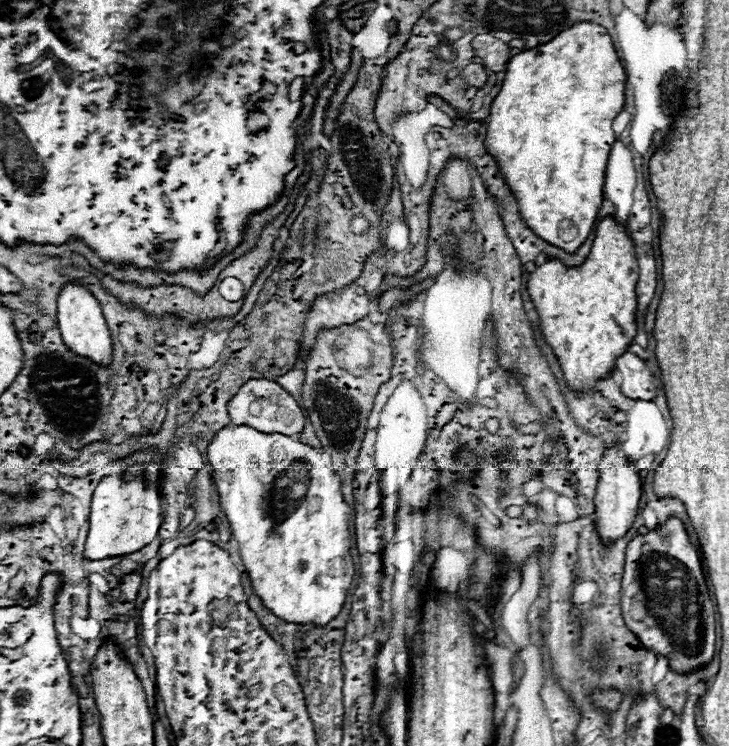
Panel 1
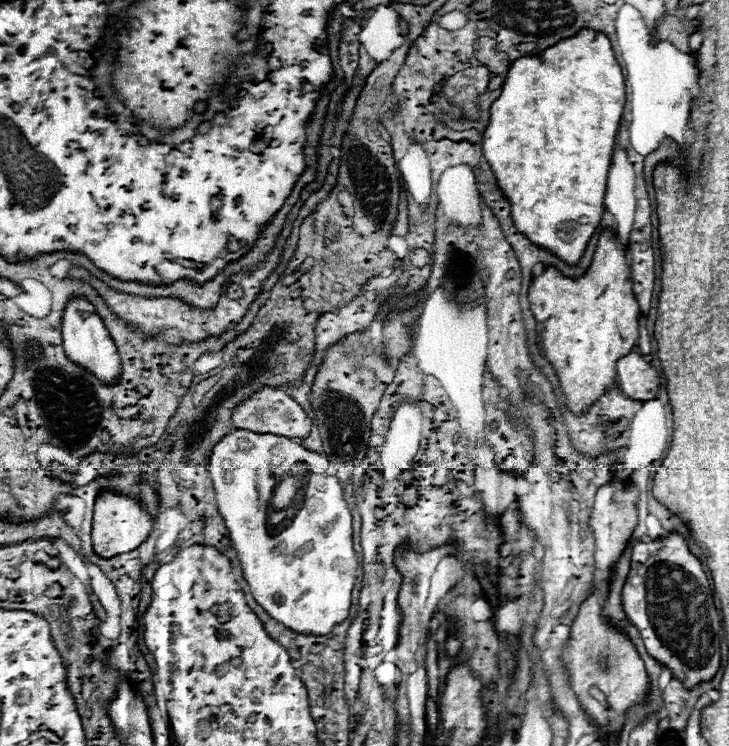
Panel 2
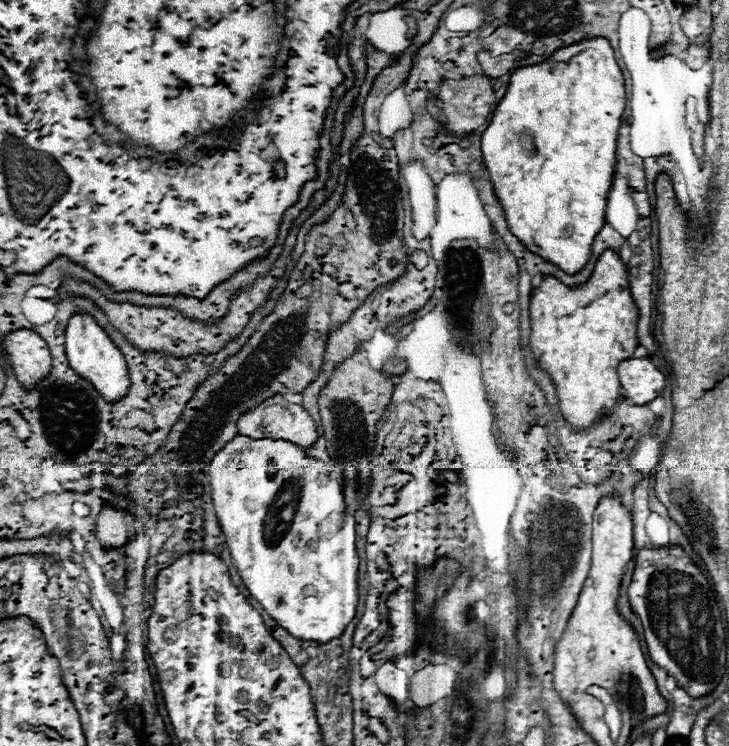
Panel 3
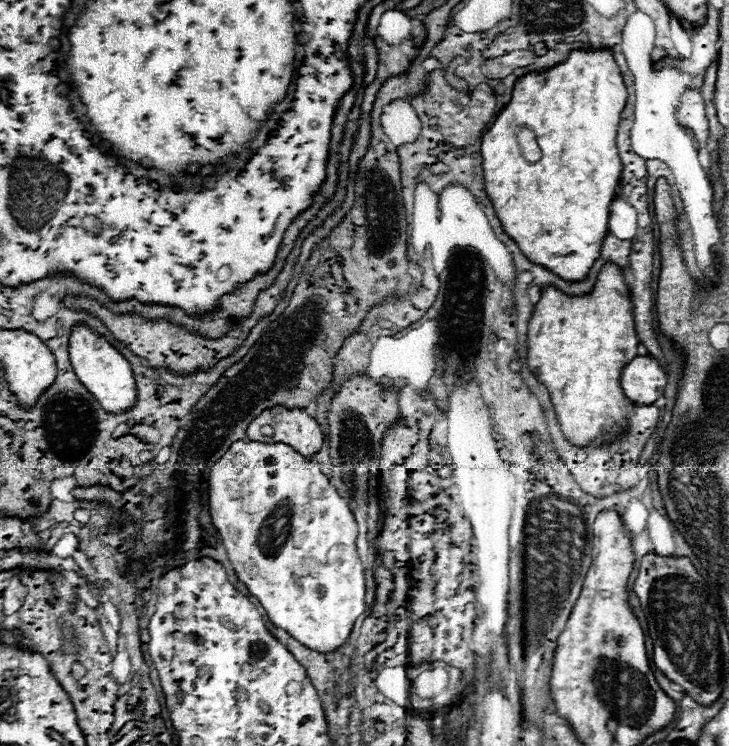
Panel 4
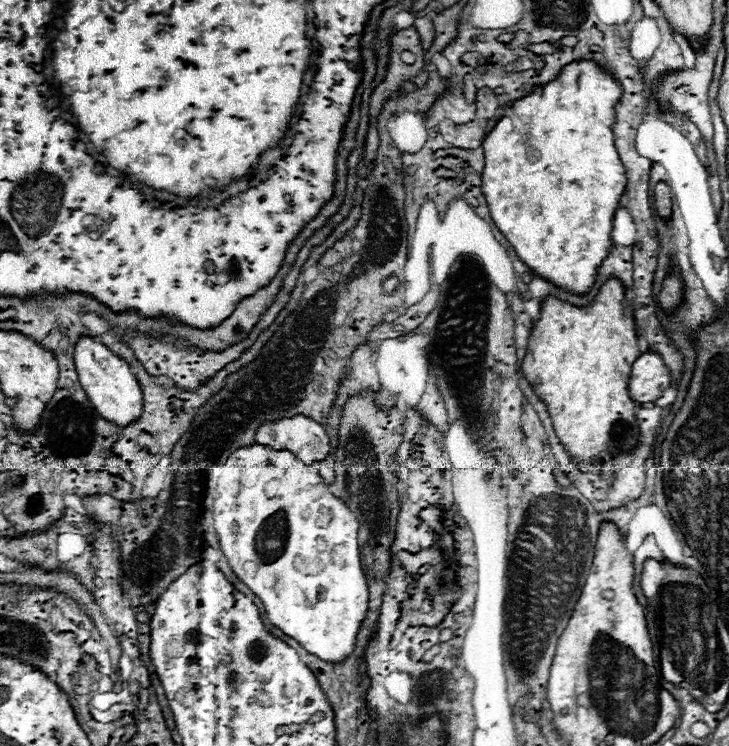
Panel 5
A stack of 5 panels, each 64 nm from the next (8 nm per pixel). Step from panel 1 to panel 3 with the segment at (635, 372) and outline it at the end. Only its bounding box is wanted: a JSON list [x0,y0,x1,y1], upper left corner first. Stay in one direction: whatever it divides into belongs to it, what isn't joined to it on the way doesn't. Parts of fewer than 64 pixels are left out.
[618,358,666,404]

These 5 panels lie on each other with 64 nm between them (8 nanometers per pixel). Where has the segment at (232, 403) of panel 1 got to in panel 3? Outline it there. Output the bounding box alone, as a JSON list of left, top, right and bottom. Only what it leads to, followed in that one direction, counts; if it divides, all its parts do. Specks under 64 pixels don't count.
[236,394,318,448]

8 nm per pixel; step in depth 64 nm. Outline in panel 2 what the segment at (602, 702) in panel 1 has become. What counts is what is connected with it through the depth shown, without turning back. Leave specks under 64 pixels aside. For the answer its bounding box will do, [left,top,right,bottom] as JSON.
[564,596,648,730]

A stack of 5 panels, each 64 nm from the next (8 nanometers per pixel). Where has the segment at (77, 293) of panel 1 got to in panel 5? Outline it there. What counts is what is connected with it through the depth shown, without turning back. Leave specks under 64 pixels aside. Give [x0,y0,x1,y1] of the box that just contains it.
[74,336,142,426]

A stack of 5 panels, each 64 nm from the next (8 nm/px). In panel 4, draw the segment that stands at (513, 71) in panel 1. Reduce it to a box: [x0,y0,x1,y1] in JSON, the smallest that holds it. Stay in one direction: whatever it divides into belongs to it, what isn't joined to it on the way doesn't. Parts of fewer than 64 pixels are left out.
[482,48,626,280]

